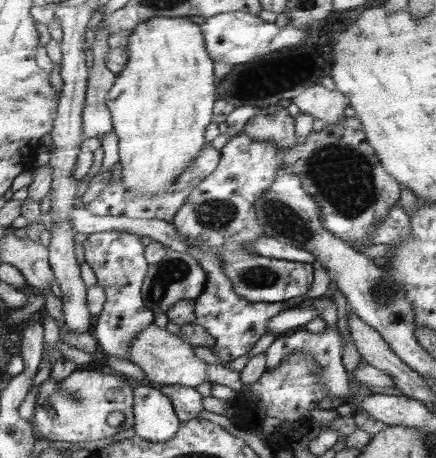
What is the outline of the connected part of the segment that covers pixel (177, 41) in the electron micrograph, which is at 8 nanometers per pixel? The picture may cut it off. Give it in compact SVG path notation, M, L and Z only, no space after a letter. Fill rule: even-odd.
M185 16L150 17L137 24L127 38L129 60L116 75L106 98L111 112L113 131L118 136L122 184L140 196L166 192L204 150L204 130L212 122L212 106L216 98L214 63L206 46L201 26Z

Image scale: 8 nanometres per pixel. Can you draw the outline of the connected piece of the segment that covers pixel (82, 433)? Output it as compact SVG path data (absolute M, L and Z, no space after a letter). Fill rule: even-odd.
M90 366L77 368L64 380L54 383L51 378L41 384L37 394L35 413L30 422L36 438L66 442L102 440L121 431L133 428L132 386L122 380L120 375L102 374L102 370L94 370ZM120 410L126 420L120 428L108 424L110 412Z

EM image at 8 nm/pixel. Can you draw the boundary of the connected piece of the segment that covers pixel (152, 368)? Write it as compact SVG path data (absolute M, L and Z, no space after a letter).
M151 324L131 343L130 360L145 370L149 382L155 386L182 385L195 388L207 381L208 363L194 353L194 346L179 334L172 334Z

